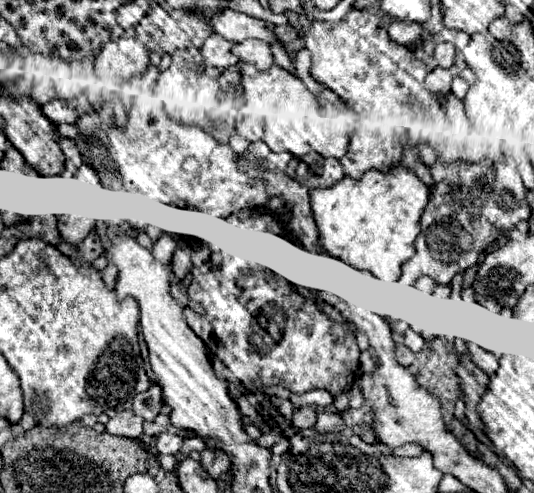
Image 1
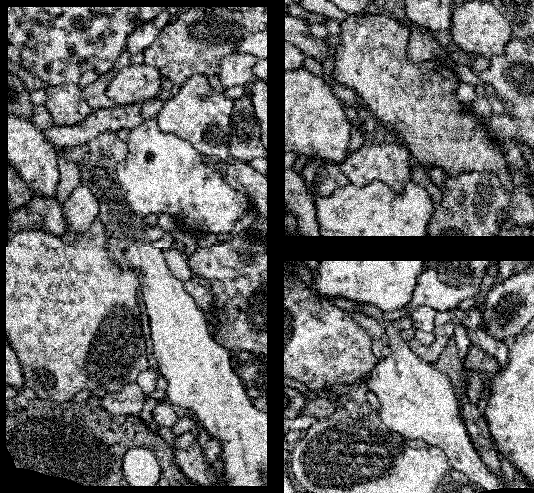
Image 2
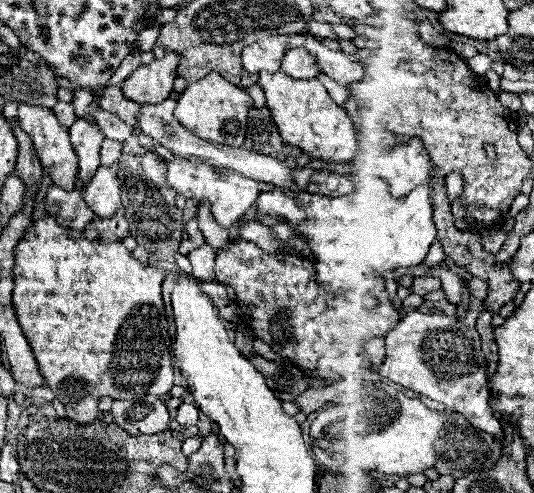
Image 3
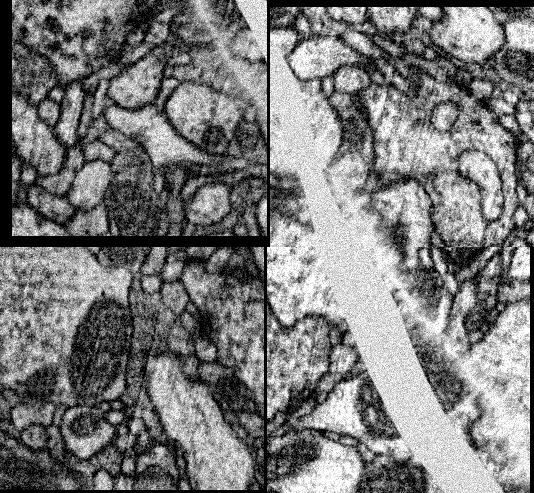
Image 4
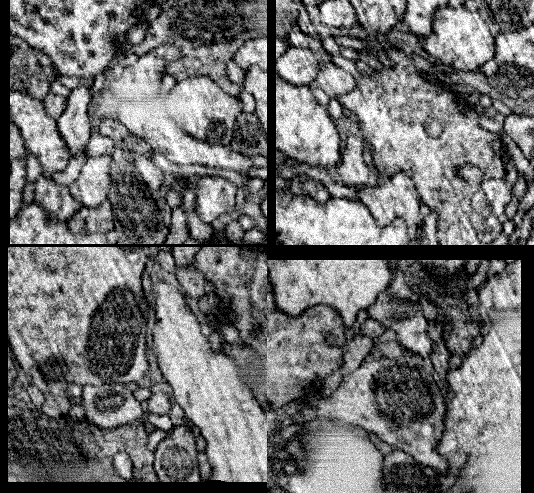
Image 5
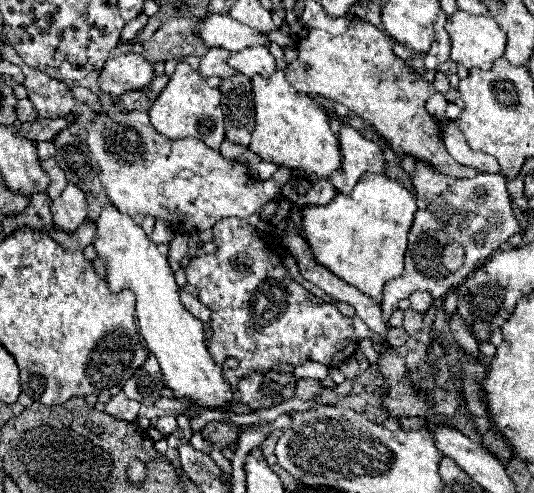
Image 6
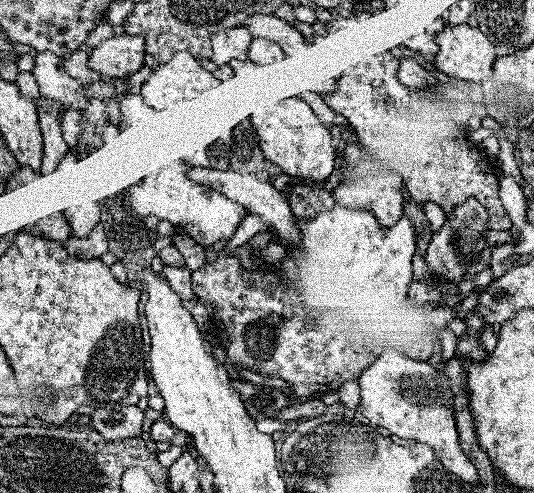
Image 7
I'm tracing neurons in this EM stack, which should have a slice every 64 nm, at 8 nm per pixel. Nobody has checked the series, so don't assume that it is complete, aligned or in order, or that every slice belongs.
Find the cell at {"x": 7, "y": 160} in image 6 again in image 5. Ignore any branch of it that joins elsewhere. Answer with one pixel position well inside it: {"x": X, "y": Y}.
{"x": 40, "y": 134}

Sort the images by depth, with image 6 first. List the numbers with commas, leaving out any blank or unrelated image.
6, 1, 2, 7, 3, 5, 4

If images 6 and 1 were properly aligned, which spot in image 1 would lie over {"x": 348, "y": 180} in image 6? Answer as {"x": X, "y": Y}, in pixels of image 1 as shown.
{"x": 360, "y": 162}

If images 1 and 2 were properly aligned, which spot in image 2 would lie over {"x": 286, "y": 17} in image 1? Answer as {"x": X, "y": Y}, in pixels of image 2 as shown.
{"x": 309, "y": 14}

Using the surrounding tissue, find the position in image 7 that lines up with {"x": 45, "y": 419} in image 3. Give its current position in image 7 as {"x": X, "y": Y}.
{"x": 15, "y": 423}

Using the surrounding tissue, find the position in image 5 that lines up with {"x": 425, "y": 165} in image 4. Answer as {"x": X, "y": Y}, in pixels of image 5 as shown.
{"x": 419, "y": 171}

